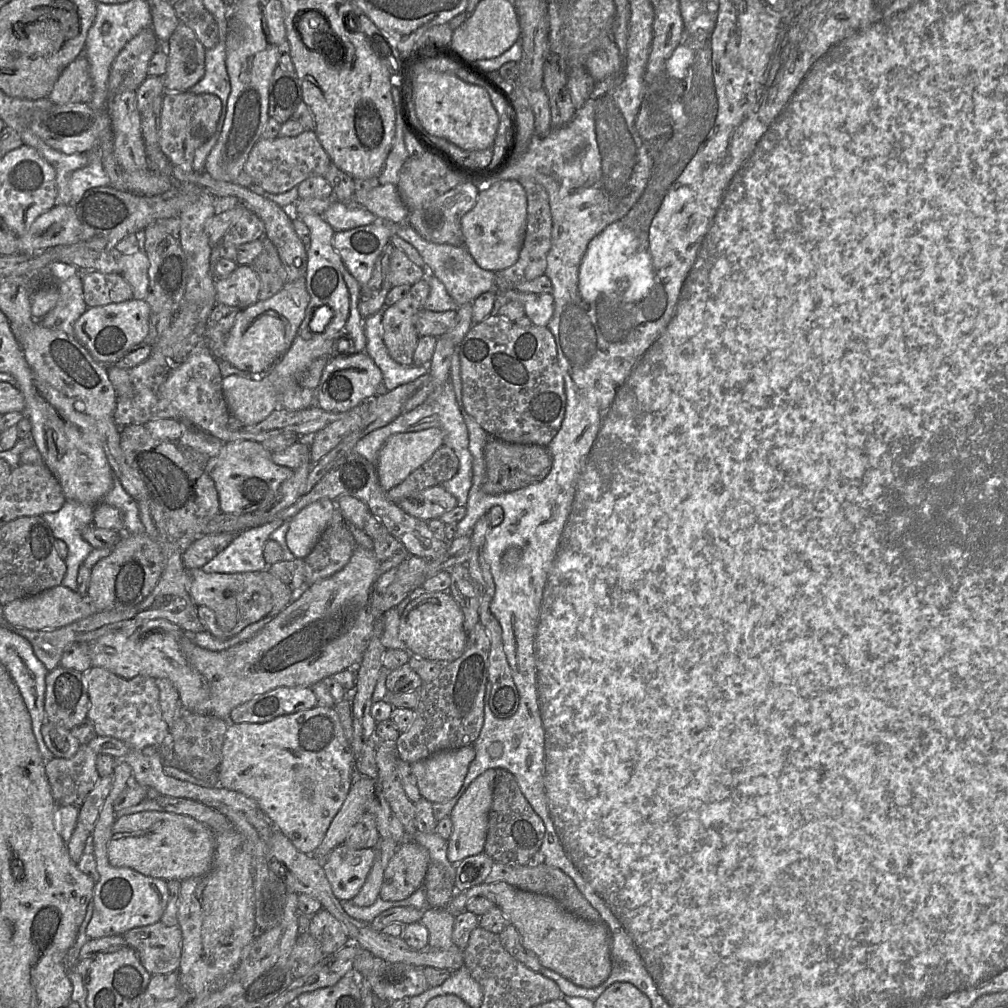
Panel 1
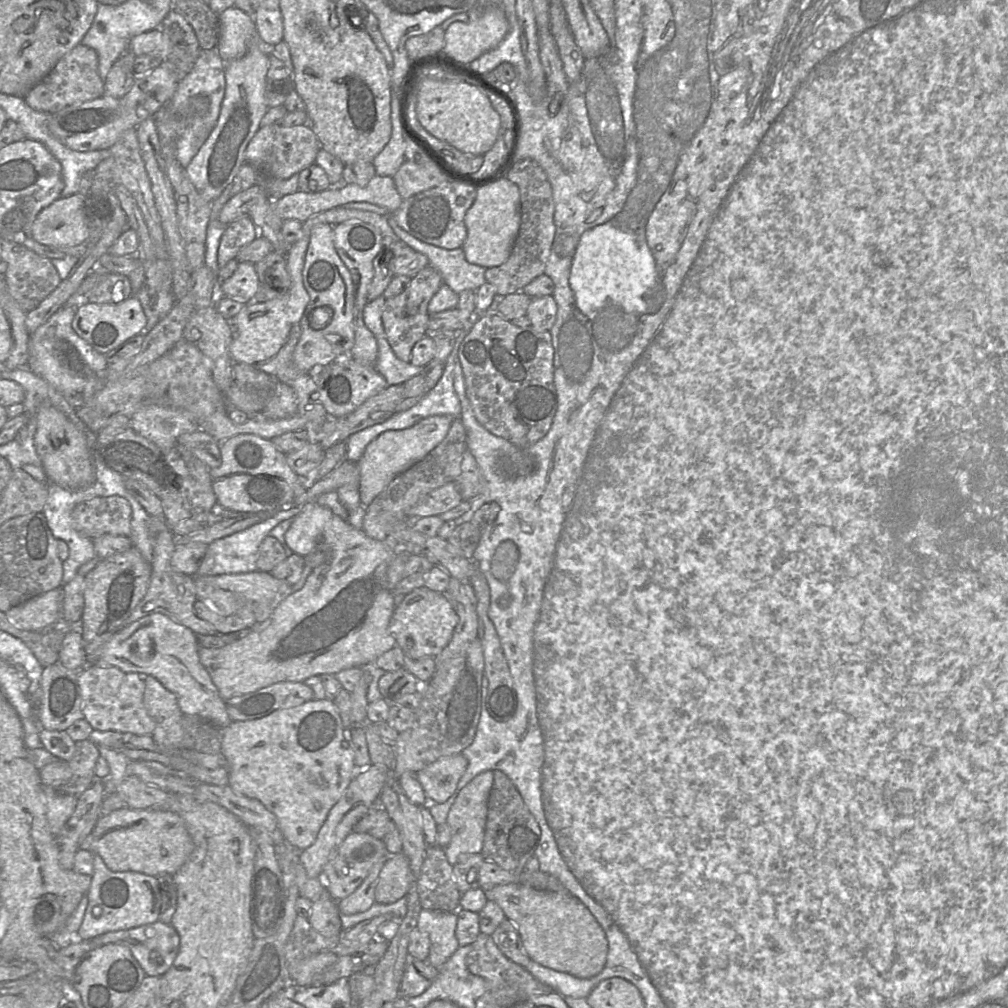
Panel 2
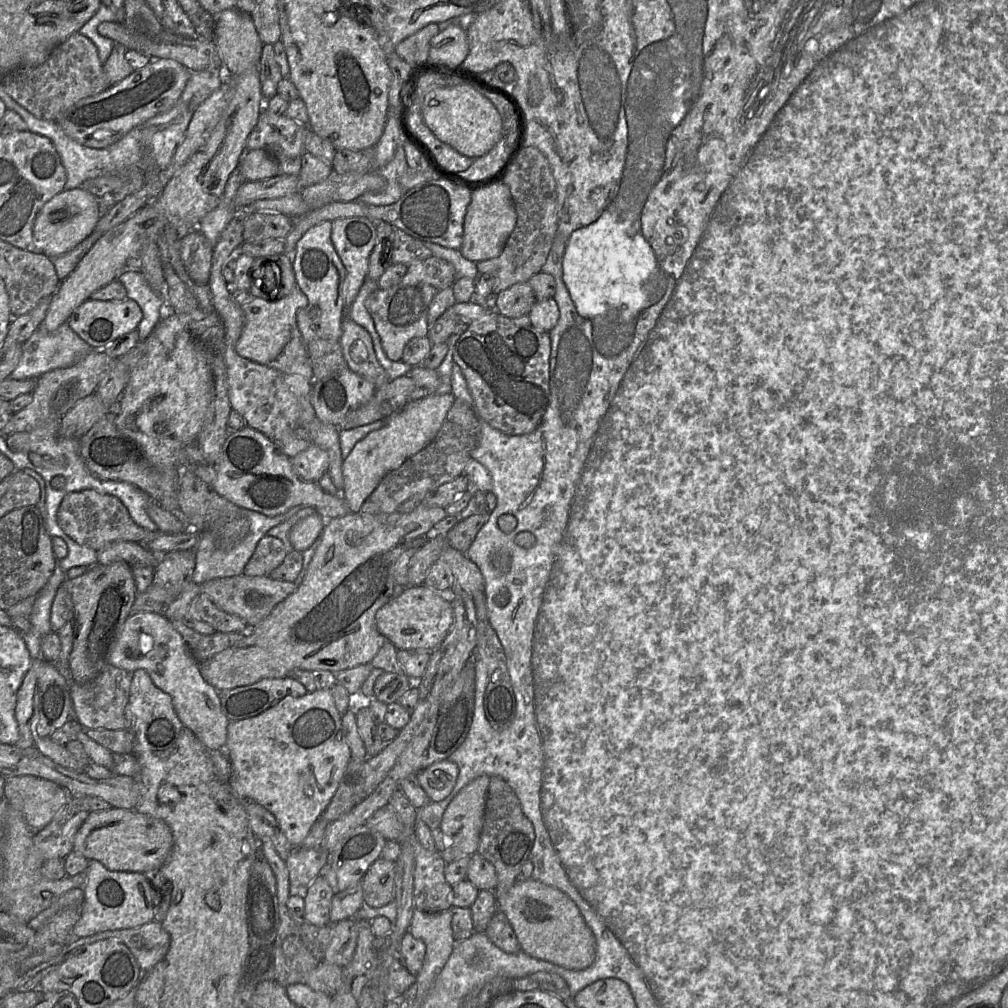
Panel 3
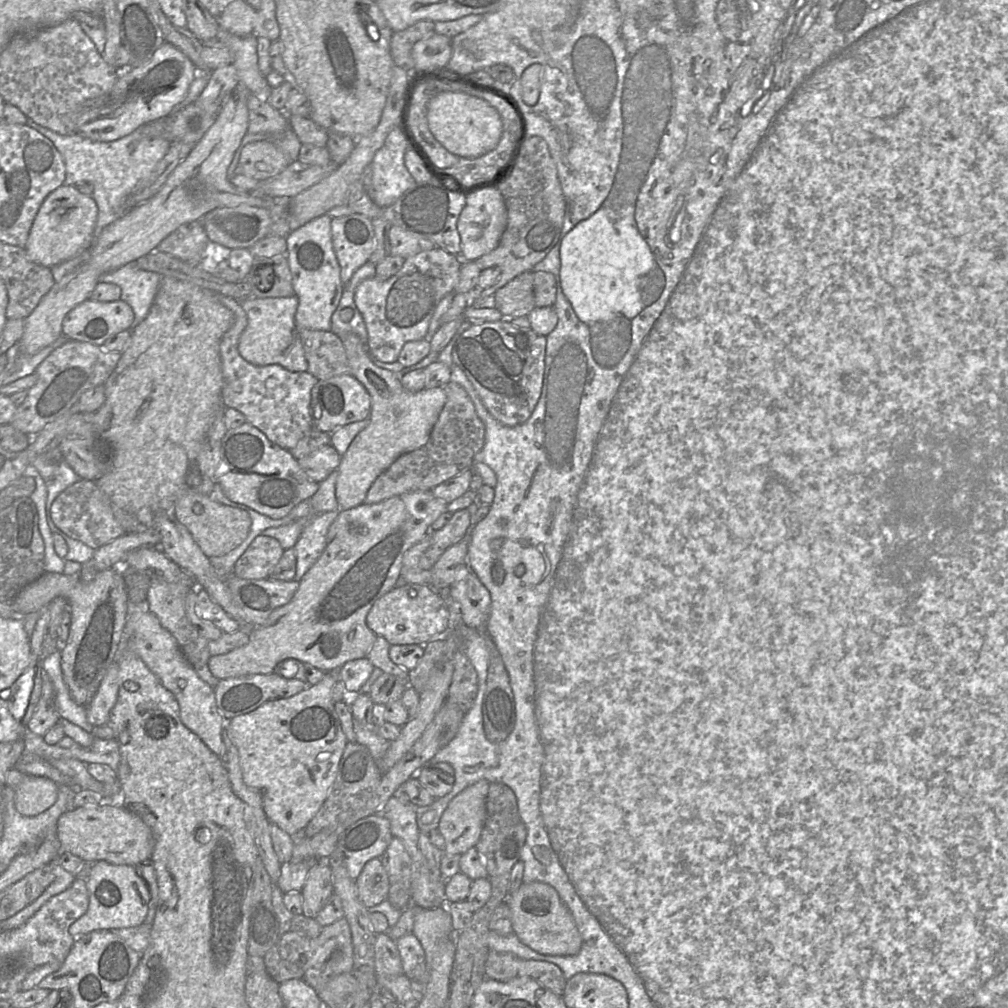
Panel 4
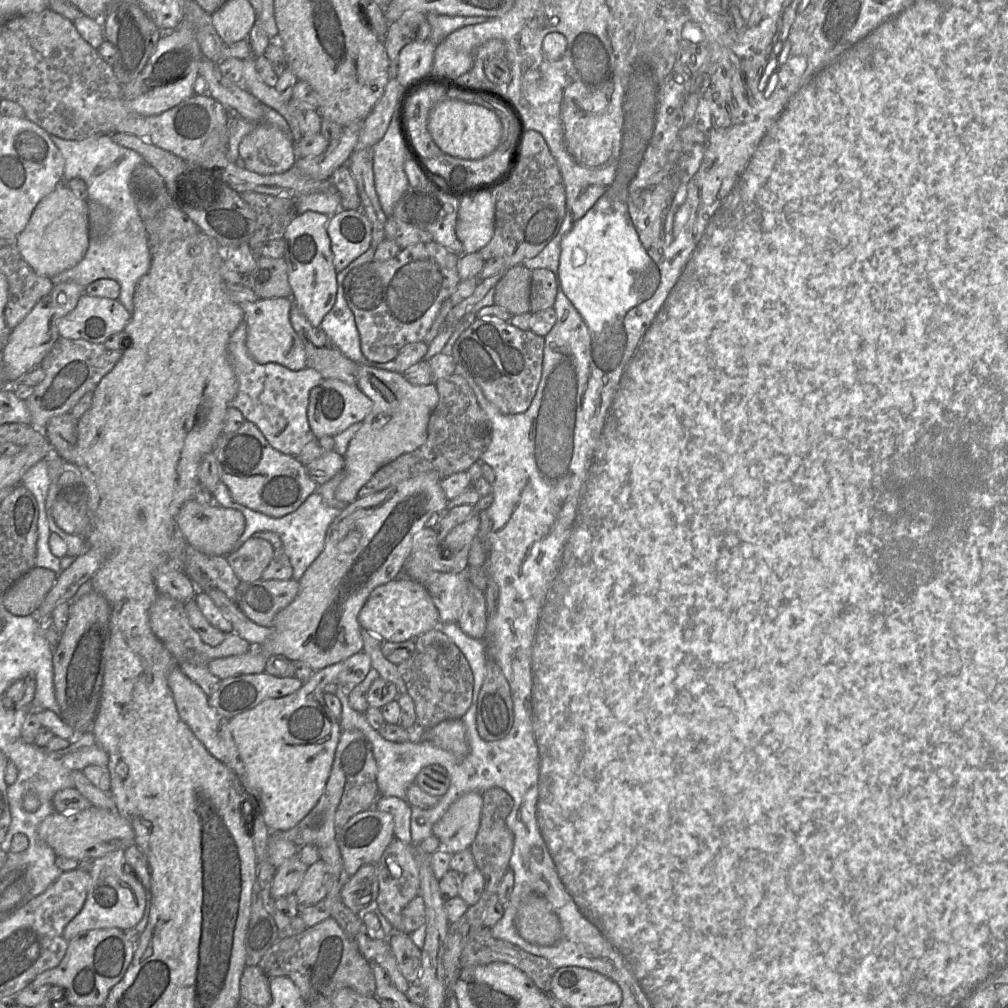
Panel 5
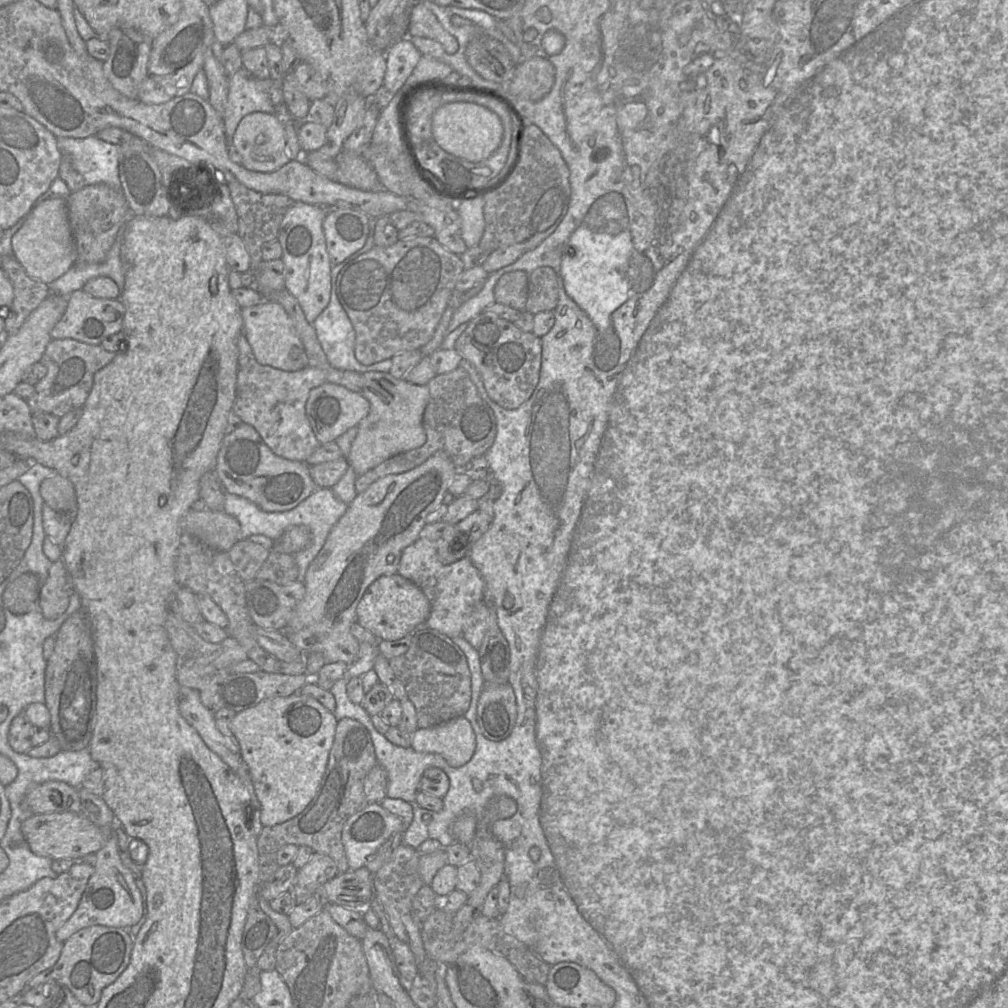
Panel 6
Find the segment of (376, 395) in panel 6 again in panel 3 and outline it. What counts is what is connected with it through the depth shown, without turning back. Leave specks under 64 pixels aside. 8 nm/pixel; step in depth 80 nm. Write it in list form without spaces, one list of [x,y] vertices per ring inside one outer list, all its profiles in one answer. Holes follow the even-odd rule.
[[[349,315],[344,318],[342,328],[340,343],[347,367],[373,383],[377,390],[389,383],[386,371],[376,358],[368,331],[355,323]],[[434,393],[408,402],[403,409],[387,419],[384,427],[369,433],[354,446],[343,461],[344,484],[340,492],[350,512],[361,512],[365,500],[389,472],[398,469],[408,458],[426,448],[435,439],[454,400],[452,393]]]

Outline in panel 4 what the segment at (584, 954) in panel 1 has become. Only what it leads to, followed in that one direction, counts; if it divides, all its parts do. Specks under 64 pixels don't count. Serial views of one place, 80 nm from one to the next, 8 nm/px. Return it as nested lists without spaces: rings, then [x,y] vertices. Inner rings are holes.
[[[540,882],[522,883],[516,891],[508,894],[507,905],[510,910],[513,933],[521,943],[544,955],[572,956],[579,953],[582,946],[580,933],[571,913],[551,886]]]

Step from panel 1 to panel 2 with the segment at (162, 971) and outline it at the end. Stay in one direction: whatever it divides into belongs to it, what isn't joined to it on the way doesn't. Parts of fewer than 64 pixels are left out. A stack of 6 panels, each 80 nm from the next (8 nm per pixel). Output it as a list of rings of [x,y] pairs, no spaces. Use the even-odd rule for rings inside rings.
[[[159,921],[85,941],[91,941],[94,946],[110,943],[127,947],[149,977],[164,975],[171,968],[180,946],[177,931]]]

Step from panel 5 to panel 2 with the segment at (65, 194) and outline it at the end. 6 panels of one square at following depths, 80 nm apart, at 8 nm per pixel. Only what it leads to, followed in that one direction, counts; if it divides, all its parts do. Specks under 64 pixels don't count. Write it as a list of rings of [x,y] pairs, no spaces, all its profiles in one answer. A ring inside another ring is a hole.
[[[85,192],[60,197],[40,211],[35,218],[32,238],[46,246],[69,247],[83,243],[89,236],[84,221]]]

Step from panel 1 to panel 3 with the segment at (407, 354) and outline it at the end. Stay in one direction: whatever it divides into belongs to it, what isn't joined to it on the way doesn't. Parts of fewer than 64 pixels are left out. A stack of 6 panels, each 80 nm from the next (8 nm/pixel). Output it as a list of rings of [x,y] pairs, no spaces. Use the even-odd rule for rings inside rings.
[[[431,256],[425,260],[413,262],[407,267],[402,280],[389,289],[377,289],[365,301],[375,328],[381,338],[382,347],[392,361],[402,361],[405,346],[414,338],[428,336],[428,311],[437,293],[452,287],[456,281],[456,272],[449,262]]]

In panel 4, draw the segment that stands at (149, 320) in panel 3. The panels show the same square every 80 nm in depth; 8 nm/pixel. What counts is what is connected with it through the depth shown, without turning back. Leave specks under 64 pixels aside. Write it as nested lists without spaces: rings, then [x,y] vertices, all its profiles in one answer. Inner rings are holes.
[[[135,261],[104,273],[100,281],[118,285],[121,288],[121,301],[131,306],[134,321],[130,331],[140,324],[148,315],[159,288],[162,276],[142,270],[135,265]]]

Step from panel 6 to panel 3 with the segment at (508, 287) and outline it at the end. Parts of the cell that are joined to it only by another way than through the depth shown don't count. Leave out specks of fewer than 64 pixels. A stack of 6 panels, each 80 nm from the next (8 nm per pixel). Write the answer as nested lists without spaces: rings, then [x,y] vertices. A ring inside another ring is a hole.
[[[520,282],[501,291],[496,298],[496,311],[514,319],[528,315],[536,302],[535,294],[528,282]]]

